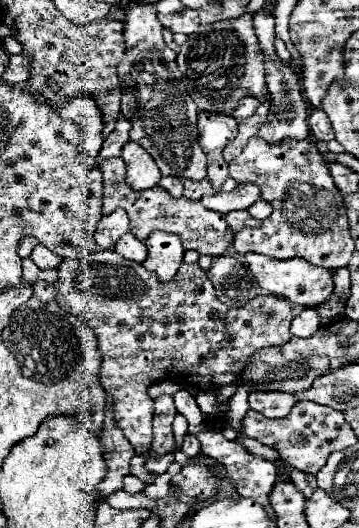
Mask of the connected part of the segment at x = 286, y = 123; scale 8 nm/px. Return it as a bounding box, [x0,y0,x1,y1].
[259,57,309,145]

